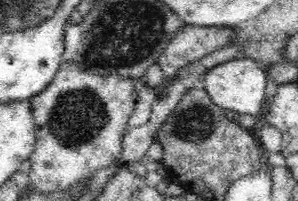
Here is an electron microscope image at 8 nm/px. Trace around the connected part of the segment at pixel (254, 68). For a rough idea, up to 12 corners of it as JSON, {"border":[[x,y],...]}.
{"border":[[237,58],[204,74],[212,102],[260,119],[267,72]]}

